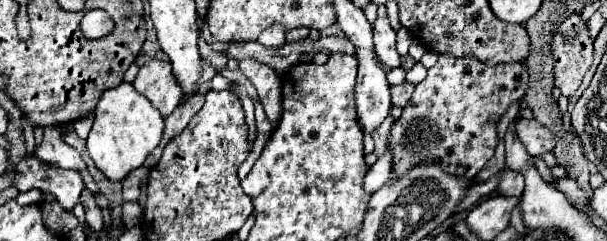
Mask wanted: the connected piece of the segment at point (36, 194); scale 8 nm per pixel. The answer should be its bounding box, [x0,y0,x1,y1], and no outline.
[16,189,42,205]

